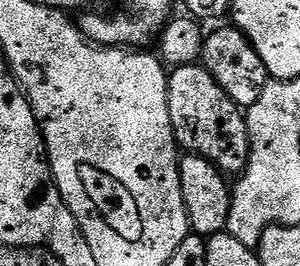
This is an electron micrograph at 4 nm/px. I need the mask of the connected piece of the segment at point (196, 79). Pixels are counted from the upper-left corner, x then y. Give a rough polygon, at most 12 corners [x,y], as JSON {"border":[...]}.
{"border":[[199,64],[167,77],[175,142],[224,174],[251,154],[247,117]]}

